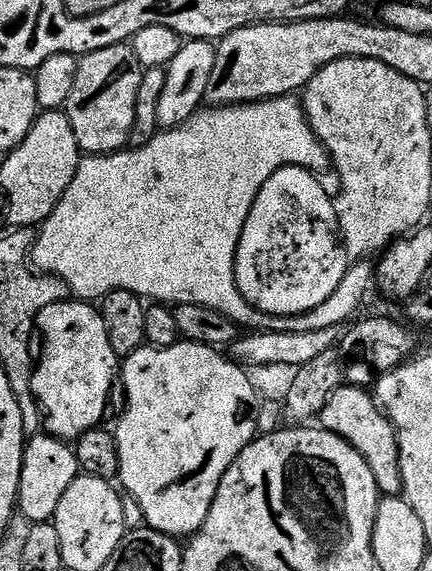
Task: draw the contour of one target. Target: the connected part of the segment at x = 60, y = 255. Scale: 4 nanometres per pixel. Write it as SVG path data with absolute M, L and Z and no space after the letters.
M295 95L279 96L273 100L257 100L255 104L229 104L226 108L205 106L199 112L195 112L186 122L182 122L182 126L157 131L156 137L140 148L129 147L123 152L111 152L109 156L85 155L74 174L74 182L70 182L70 186L66 186L66 194L62 194L58 206L54 206L52 213L44 219L43 224L39 225L34 236L31 263L37 273L51 274L57 276L62 282L66 282L69 293L75 299L85 302L103 301L104 297L109 296L114 290L130 290L135 296L141 297L145 301L159 302L165 306L197 304L198 306L206 306L210 310L218 310L218 314L226 314L226 318L230 318L235 324L239 324L241 329L247 330L249 333L299 334L329 329L330 326L340 324L347 325L357 315L355 312L363 306L368 291L374 288L376 269L371 259L365 258L349 263L348 273L342 278L342 282L338 282L338 290L334 290L334 294L330 294L330 298L326 298L326 302L322 302L322 306L314 306L314 310L310 310L306 314L298 314L297 316L266 314L255 308L250 302L246 302L242 290L238 290L236 251L240 235L246 226L246 218L254 206L254 198L258 198L258 190L262 190L262 186L266 186L266 182L270 182L272 175L283 168L306 168L313 174L321 174L320 172L329 171L330 168L328 151L324 149L323 142L314 134L304 113L304 105Z

